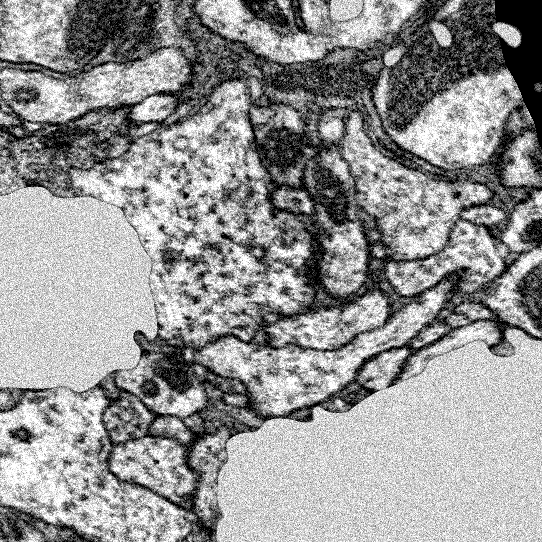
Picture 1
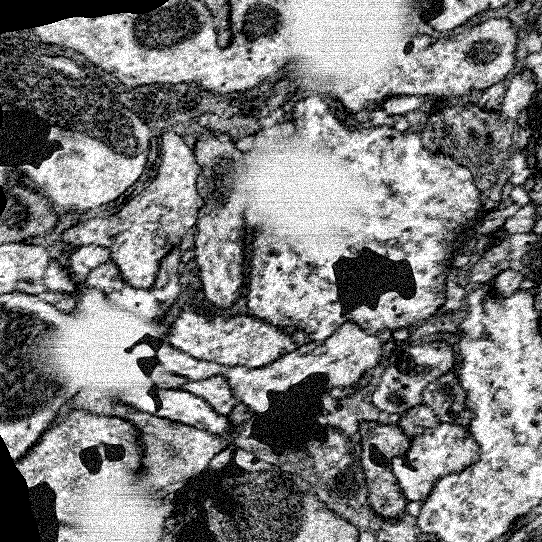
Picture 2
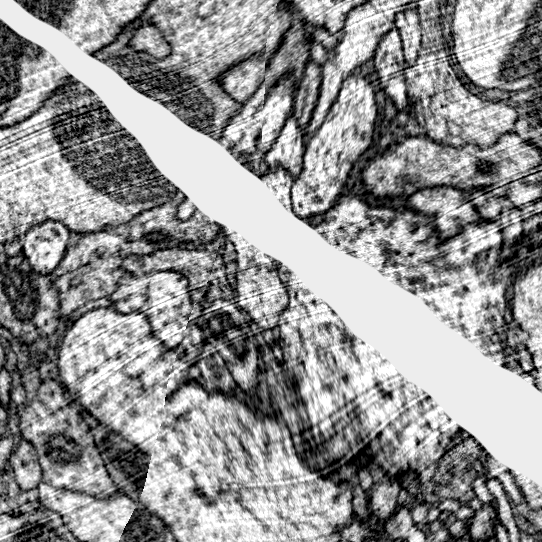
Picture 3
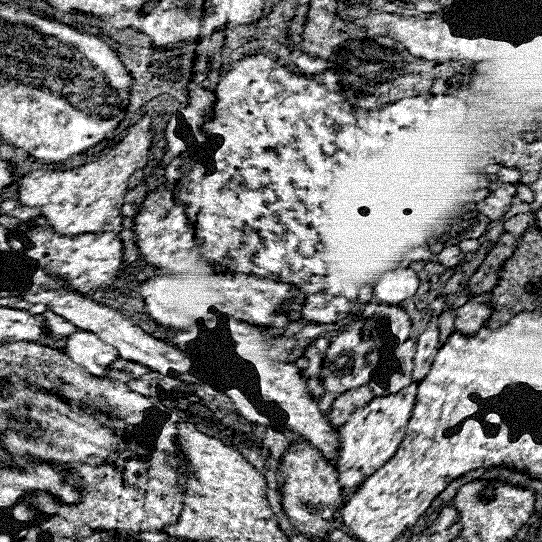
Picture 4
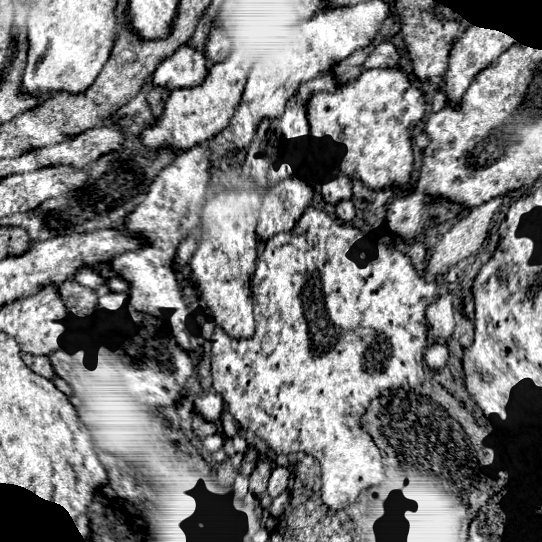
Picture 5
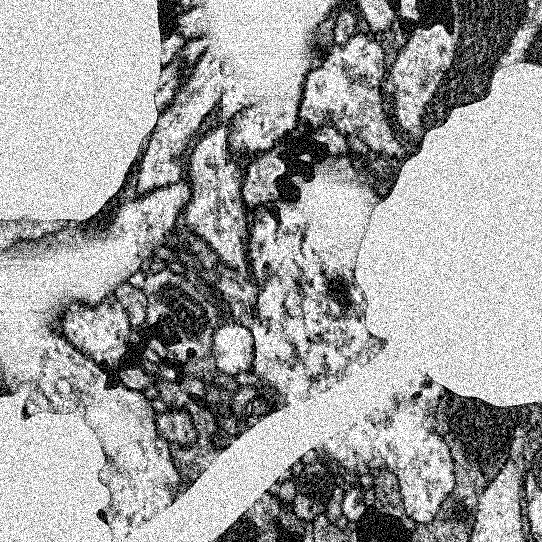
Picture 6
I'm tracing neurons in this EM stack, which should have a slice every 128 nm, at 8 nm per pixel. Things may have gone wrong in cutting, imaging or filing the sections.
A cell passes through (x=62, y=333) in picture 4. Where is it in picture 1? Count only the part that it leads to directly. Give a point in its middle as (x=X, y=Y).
(x=430, y=335)

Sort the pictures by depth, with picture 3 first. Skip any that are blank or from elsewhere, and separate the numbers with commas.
3, 2, 1, 4, 6, 5

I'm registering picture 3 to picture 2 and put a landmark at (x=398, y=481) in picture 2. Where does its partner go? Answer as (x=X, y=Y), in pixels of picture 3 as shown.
(x=148, y=278)

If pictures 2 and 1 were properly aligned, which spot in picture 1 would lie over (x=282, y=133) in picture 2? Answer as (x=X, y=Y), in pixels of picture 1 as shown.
(x=255, y=120)

